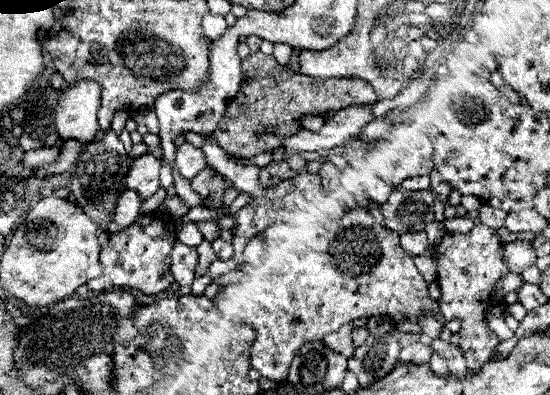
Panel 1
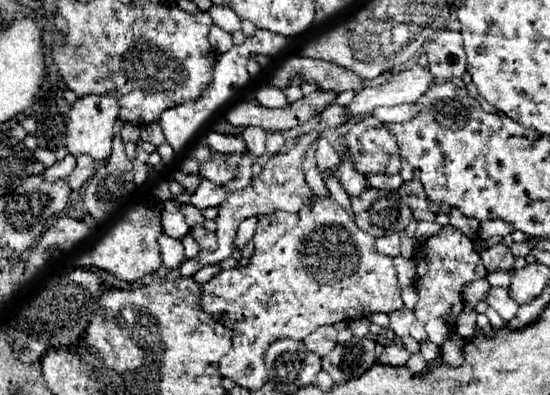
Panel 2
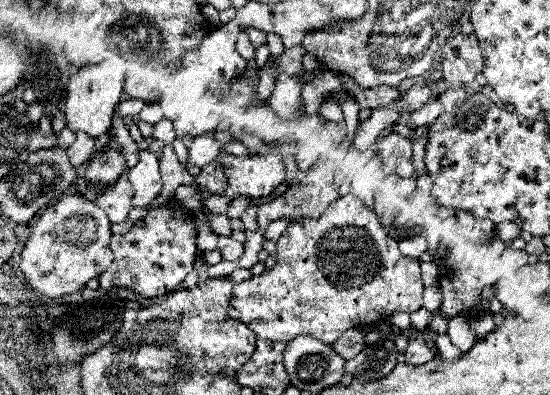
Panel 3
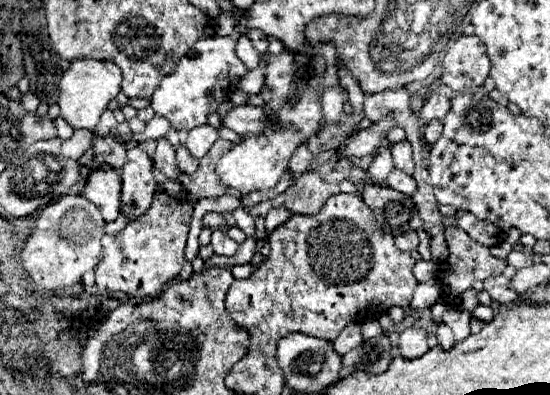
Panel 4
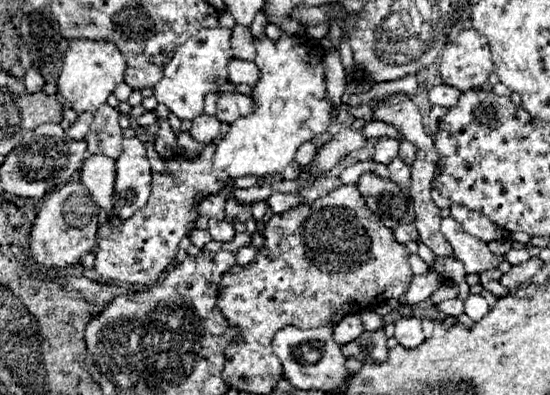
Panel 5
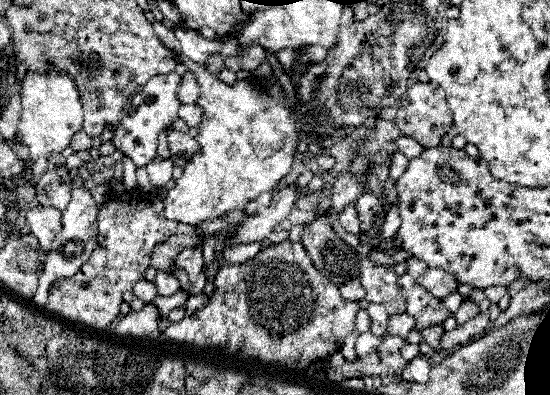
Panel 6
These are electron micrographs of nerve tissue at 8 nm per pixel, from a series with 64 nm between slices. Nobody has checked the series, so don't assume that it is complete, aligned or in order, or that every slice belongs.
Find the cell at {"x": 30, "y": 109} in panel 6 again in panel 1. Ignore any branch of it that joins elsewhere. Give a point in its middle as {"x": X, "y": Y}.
{"x": 77, "y": 109}

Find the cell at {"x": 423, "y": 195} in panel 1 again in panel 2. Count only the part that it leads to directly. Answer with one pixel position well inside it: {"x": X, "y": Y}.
{"x": 378, "y": 213}

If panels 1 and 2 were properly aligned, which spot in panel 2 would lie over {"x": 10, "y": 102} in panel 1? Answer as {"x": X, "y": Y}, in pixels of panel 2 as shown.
{"x": 20, "y": 120}

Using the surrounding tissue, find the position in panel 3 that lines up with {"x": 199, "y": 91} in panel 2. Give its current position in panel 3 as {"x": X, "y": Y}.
{"x": 190, "y": 66}

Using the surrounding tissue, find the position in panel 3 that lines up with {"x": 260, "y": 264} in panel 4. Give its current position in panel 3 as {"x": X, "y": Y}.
{"x": 265, "y": 267}

